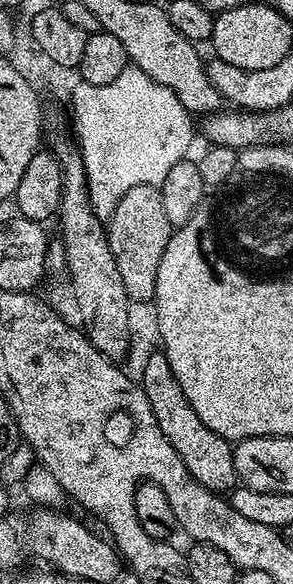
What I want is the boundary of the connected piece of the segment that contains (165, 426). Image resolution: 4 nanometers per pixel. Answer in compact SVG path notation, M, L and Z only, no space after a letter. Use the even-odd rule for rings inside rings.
M161 352L150 354L142 362L142 378L140 385L144 396L148 396L148 404L152 404L152 416L156 416L156 424L160 424L160 432L168 436L168 444L176 448L180 460L184 460L184 468L192 472L192 476L204 488L215 492L229 492L239 485L236 464L234 463L234 446L231 439L221 438L188 404L188 396L184 396L184 388L180 388L180 380L172 372L172 364L168 364L168 356Z

